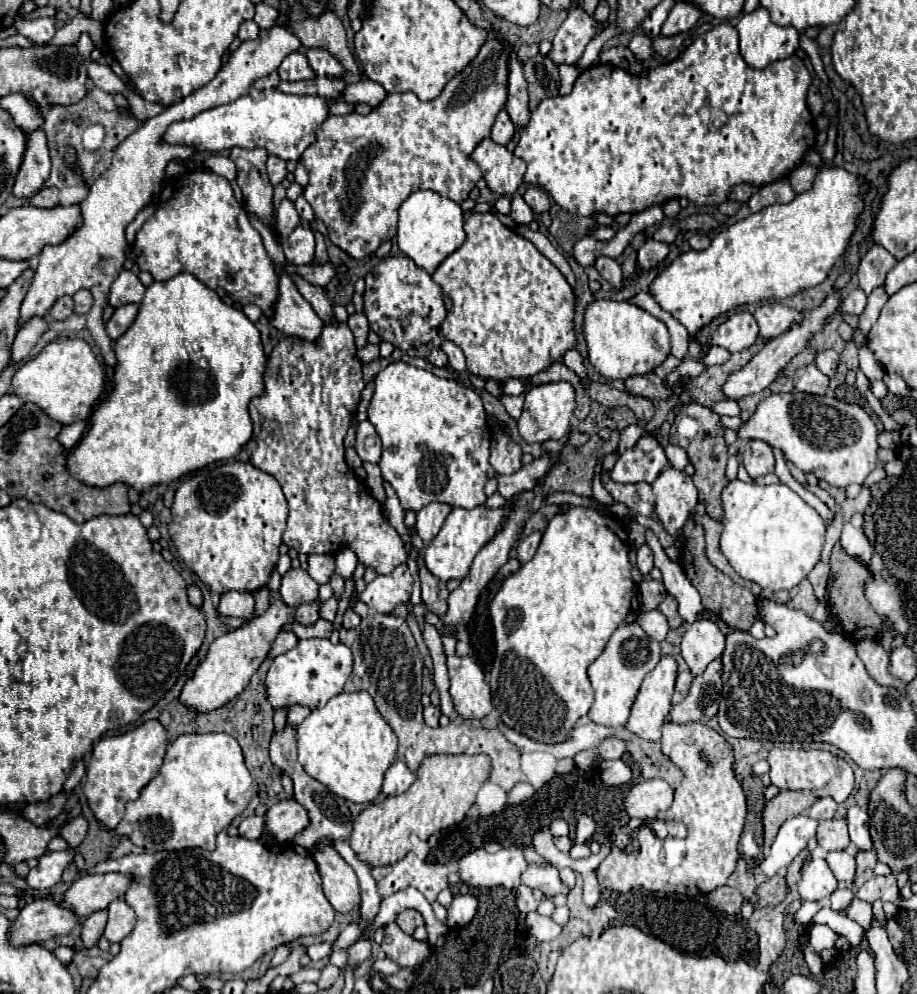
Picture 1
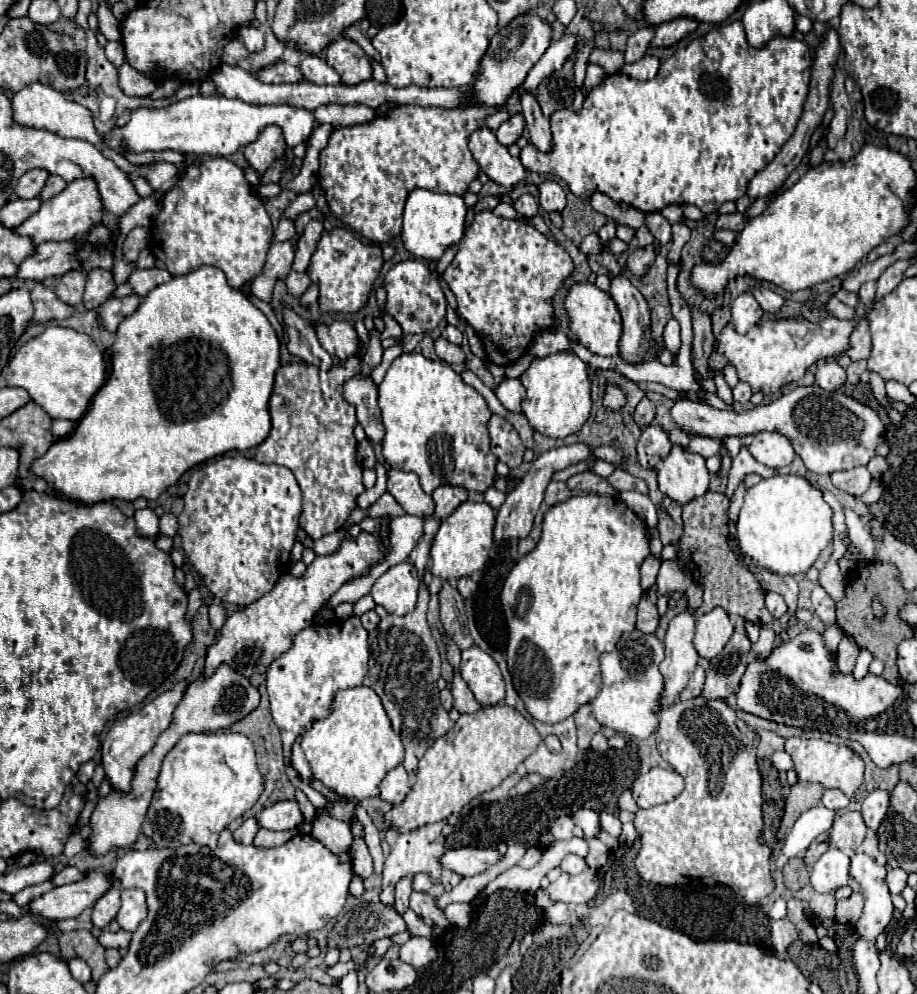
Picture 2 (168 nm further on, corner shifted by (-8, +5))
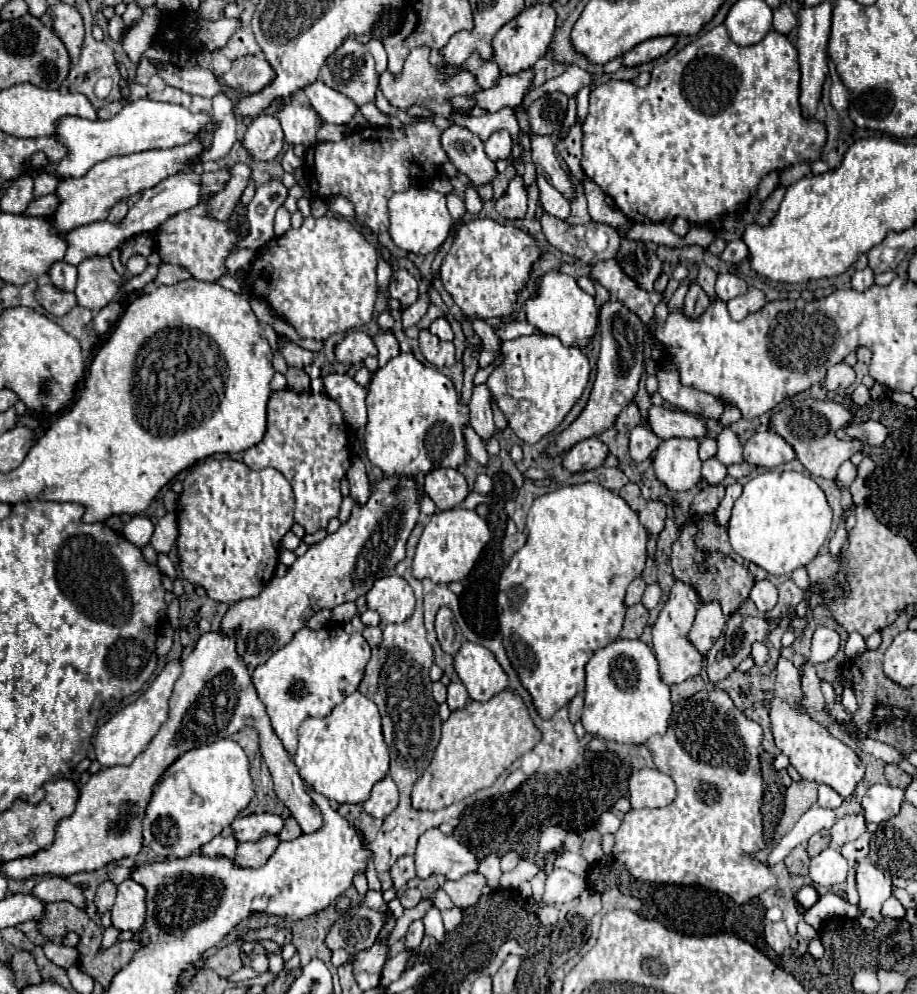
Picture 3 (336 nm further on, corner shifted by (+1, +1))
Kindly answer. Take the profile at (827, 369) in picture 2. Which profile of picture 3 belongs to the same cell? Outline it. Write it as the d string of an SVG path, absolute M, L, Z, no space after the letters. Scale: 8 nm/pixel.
M836 363L826 371L826 377L822 381L822 387L826 391L840 391L840 389L848 389L854 383L856 375L854 369L846 363Z

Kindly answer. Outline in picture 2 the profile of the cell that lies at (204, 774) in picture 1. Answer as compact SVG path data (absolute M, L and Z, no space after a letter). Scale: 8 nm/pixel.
M187 733L177 745L167 753L159 779L157 791L147 811L143 833L151 837L157 847L181 847L189 843L197 843L201 847L215 847L219 833L235 819L249 811L259 795L263 793L263 777L257 769L253 743L241 733Z

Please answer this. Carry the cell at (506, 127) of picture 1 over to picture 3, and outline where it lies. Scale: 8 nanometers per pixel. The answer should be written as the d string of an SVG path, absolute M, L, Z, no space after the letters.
M498 131L498 133L492 133L484 145L486 145L486 155L492 161L508 159L512 151L512 137L506 131Z

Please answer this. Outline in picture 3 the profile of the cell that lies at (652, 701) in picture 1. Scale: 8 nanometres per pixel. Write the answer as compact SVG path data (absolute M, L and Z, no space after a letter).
M676 581L676 585L670 591L670 599L666 601L664 609L660 611L654 627L652 627L652 645L654 645L654 655L658 661L658 671L660 677L666 685L676 685L686 681L688 677L696 677L700 673L702 667L702 655L692 647L692 643L688 641L686 633L692 627L696 609L698 609L698 595L690 585L684 585L680 581Z

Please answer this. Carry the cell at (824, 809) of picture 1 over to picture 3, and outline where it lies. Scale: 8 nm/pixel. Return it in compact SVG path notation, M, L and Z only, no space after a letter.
M820 785L818 789L818 805L820 807L826 807L826 809L836 809L842 805L842 797L828 785Z

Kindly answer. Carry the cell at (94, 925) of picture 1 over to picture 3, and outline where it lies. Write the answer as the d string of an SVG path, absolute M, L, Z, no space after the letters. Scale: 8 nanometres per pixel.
M104 881L98 887L96 897L94 897L94 905L96 905L98 915L104 915L106 911L110 911L114 905L114 899L116 899L116 885L112 881Z

